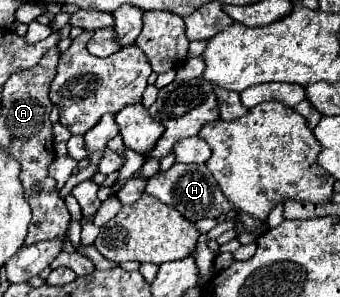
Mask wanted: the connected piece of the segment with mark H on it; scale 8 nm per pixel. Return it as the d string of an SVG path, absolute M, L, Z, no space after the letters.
M174 164L170 170L158 172L156 176L148 178L146 192L158 198L162 204L176 208L190 222L196 222L202 218L218 218L228 214L234 208L218 188L218 182L214 180L212 172L204 164Z

